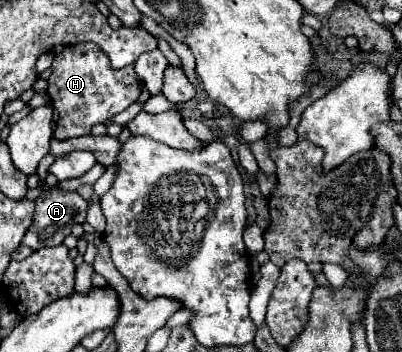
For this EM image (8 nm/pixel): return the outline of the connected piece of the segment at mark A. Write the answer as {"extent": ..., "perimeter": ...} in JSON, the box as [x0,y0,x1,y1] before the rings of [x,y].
{"extent":[23,189,89,251],"perimeter":[[[45,189],[37,199],[35,199],[35,215],[33,215],[33,223],[27,229],[23,243],[27,247],[31,247],[33,251],[43,249],[43,247],[55,247],[61,245],[63,239],[71,233],[71,227],[77,223],[85,221],[87,215],[87,207],[89,203],[77,193],[77,191],[61,191],[61,189]]]}

